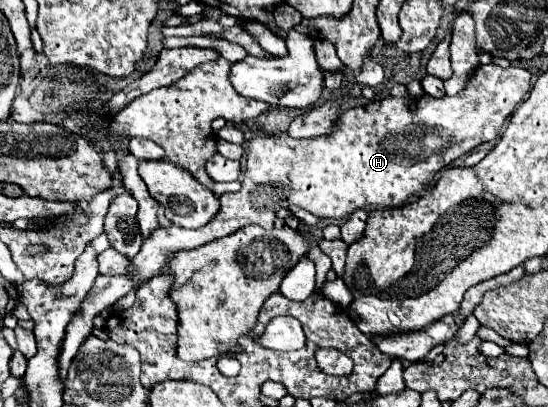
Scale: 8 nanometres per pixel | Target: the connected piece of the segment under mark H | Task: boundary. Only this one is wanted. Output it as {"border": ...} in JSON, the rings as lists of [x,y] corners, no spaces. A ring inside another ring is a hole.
{"border":[[[489,63],[481,65],[469,79],[467,89],[455,97],[433,99],[423,95],[417,101],[415,113],[407,109],[405,97],[385,97],[347,111],[343,115],[343,129],[333,133],[333,137],[293,139],[289,133],[253,137],[245,147],[247,165],[243,171],[241,189],[237,193],[219,195],[221,209],[217,217],[209,221],[209,225],[191,231],[177,225],[159,227],[133,257],[139,277],[133,277],[133,281],[117,275],[97,277],[93,293],[85,297],[77,317],[73,317],[69,323],[59,357],[61,379],[65,379],[65,371],[69,369],[69,361],[73,361],[77,347],[81,347],[81,341],[85,341],[85,337],[89,337],[93,331],[93,317],[127,295],[133,285],[143,285],[145,279],[161,275],[165,271],[165,261],[169,261],[173,253],[181,249],[195,249],[219,237],[227,237],[245,225],[271,229],[273,217],[281,207],[287,209],[295,205],[321,219],[343,219],[355,209],[367,205],[401,207],[409,197],[425,193],[435,181],[435,173],[439,173],[451,161],[489,141],[489,137],[495,137],[495,133],[499,137],[505,119],[511,113],[507,105],[519,103],[529,87],[531,73],[527,69],[501,69],[499,65]]]}

